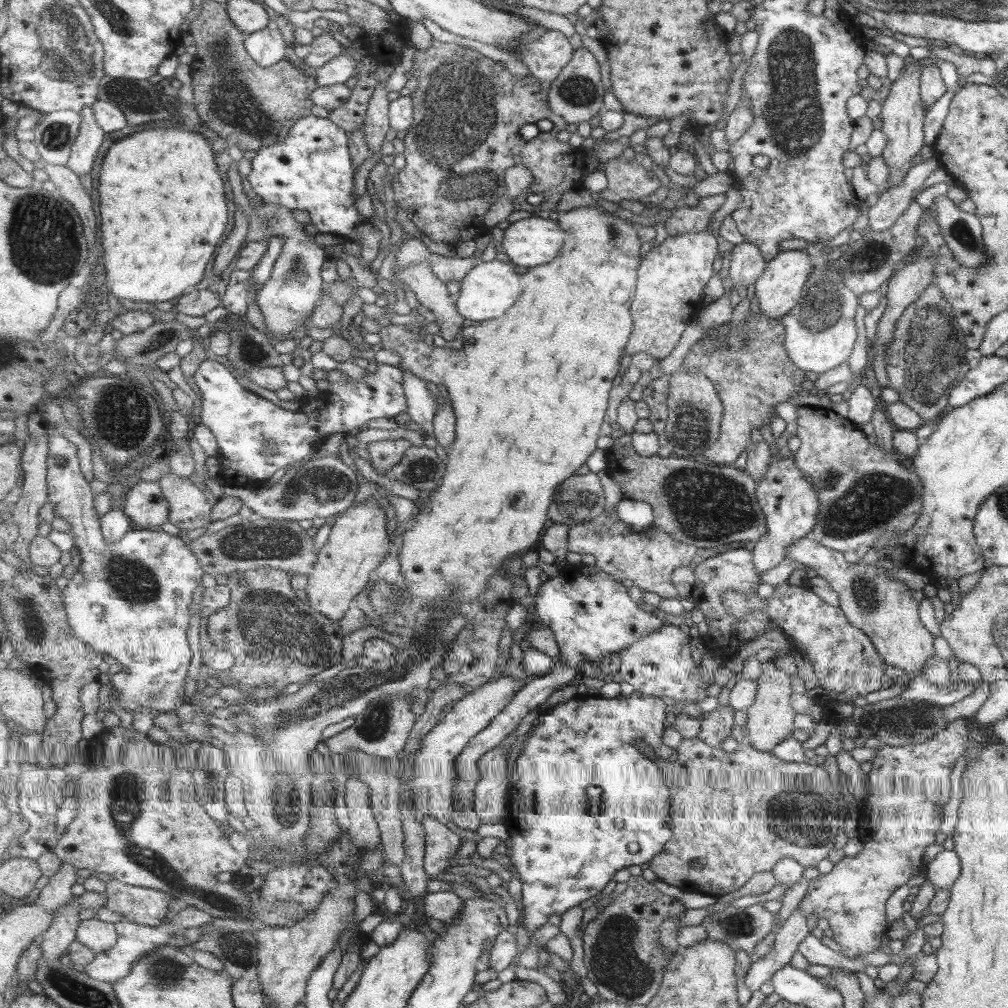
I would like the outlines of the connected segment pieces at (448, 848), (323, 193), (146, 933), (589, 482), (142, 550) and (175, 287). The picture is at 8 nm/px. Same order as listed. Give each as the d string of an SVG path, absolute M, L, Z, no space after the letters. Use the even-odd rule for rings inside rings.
M425 818L426 828L426 860L424 867L431 878L449 867L449 859L455 856L460 847L461 838L449 830L437 818Z
M313 115L304 116L297 121L287 139L266 146L257 152L257 155L251 160L252 170L247 179L255 194L266 201L294 210L309 211L319 232L345 237L347 240L359 244L362 248L359 264L363 268L368 268L368 265L379 256L379 246L381 246L383 237L381 231L355 208L355 199L353 199L355 167L350 155L350 135L350 131L335 124L328 116L324 118Z
M187 905L187 908L179 913L169 914L169 917L161 926L157 928L152 926L143 926L131 921L119 921L116 923L116 929L119 935L118 943L109 951L104 953L96 953L94 959L84 966L85 972L95 980L107 981L111 984L117 979L124 977L133 966L137 959L147 951L166 945L171 937L182 933L186 928L201 929L203 925L207 925L214 920L212 914L203 912L194 906Z
M597 474L573 475L558 486L548 517L570 527L591 522L605 512L605 492Z
M57 427L48 430L50 455L48 460L48 487L50 502L53 503L55 516L62 517L71 526L70 534L76 538L76 551L81 563L77 574L68 580L63 591L68 621L75 634L87 645L103 654L103 661L109 666L121 664L123 668L109 679L118 692L117 701L129 713L133 714L141 706L150 706L152 716L161 716L163 712L174 712L185 704L185 680L189 666L193 662L191 642L187 630L191 624L191 610L195 590L199 588L204 570L199 559L193 555L187 544L178 537L159 529L131 530L128 539L117 544L107 544L102 531L102 519L95 511L95 492L89 481L85 480L77 446L63 436Z
M155 128L131 134L111 146L101 165L101 234L105 246L108 291L137 303L174 303L197 286L229 226L225 182L205 136L185 128Z

